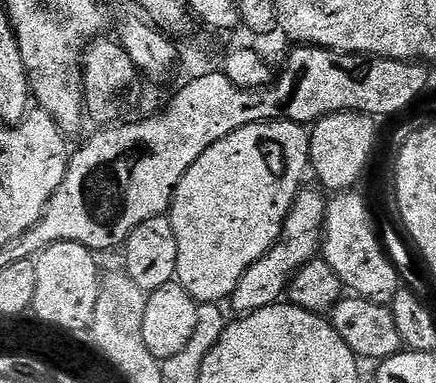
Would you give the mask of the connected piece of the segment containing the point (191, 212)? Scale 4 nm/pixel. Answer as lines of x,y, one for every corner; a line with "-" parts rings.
270,119
268,123
252,123
251,125
247,125
243,129
235,129
230,133
227,137
223,137
219,141
215,141
215,145
211,145
209,149
204,151
204,153
195,161
193,165
189,169
187,169
187,173
183,178
179,181
179,185
175,189
175,193
173,194
173,202
169,205
169,210
167,212
167,218
169,224
171,225
171,229
175,233
175,245
177,246
177,273
175,276
176,282
180,283
183,289
187,289
187,293
195,300
197,300
198,304
203,303
215,303
220,304
222,302
221,299
228,300
230,296
232,296
233,290
235,289
235,285
239,283
241,278
243,277
243,273
247,273
247,269
251,265
255,265
255,261
259,261
269,250
277,244
277,240
281,238
281,229
285,224
285,217
289,212
291,205
294,200
297,199
299,192
302,190
303,184
301,184
301,178
304,177
305,171
307,175
307,168
309,167
309,131
306,130
304,126
300,123
292,123
291,121
287,121
286,119

